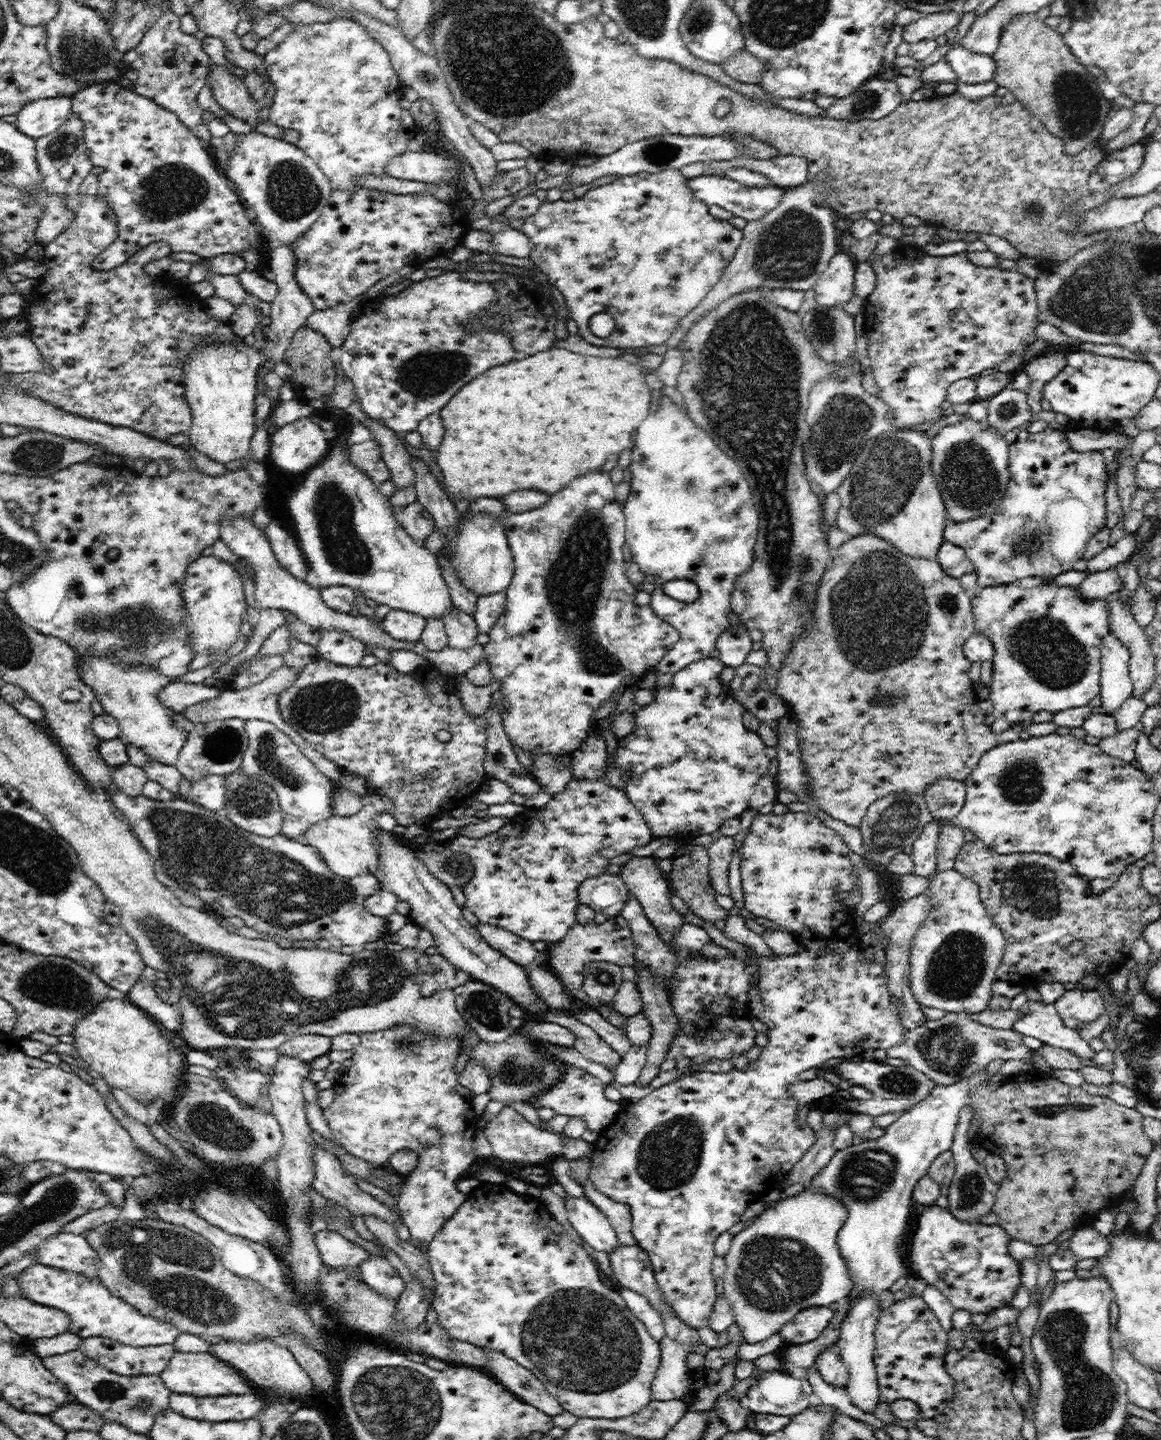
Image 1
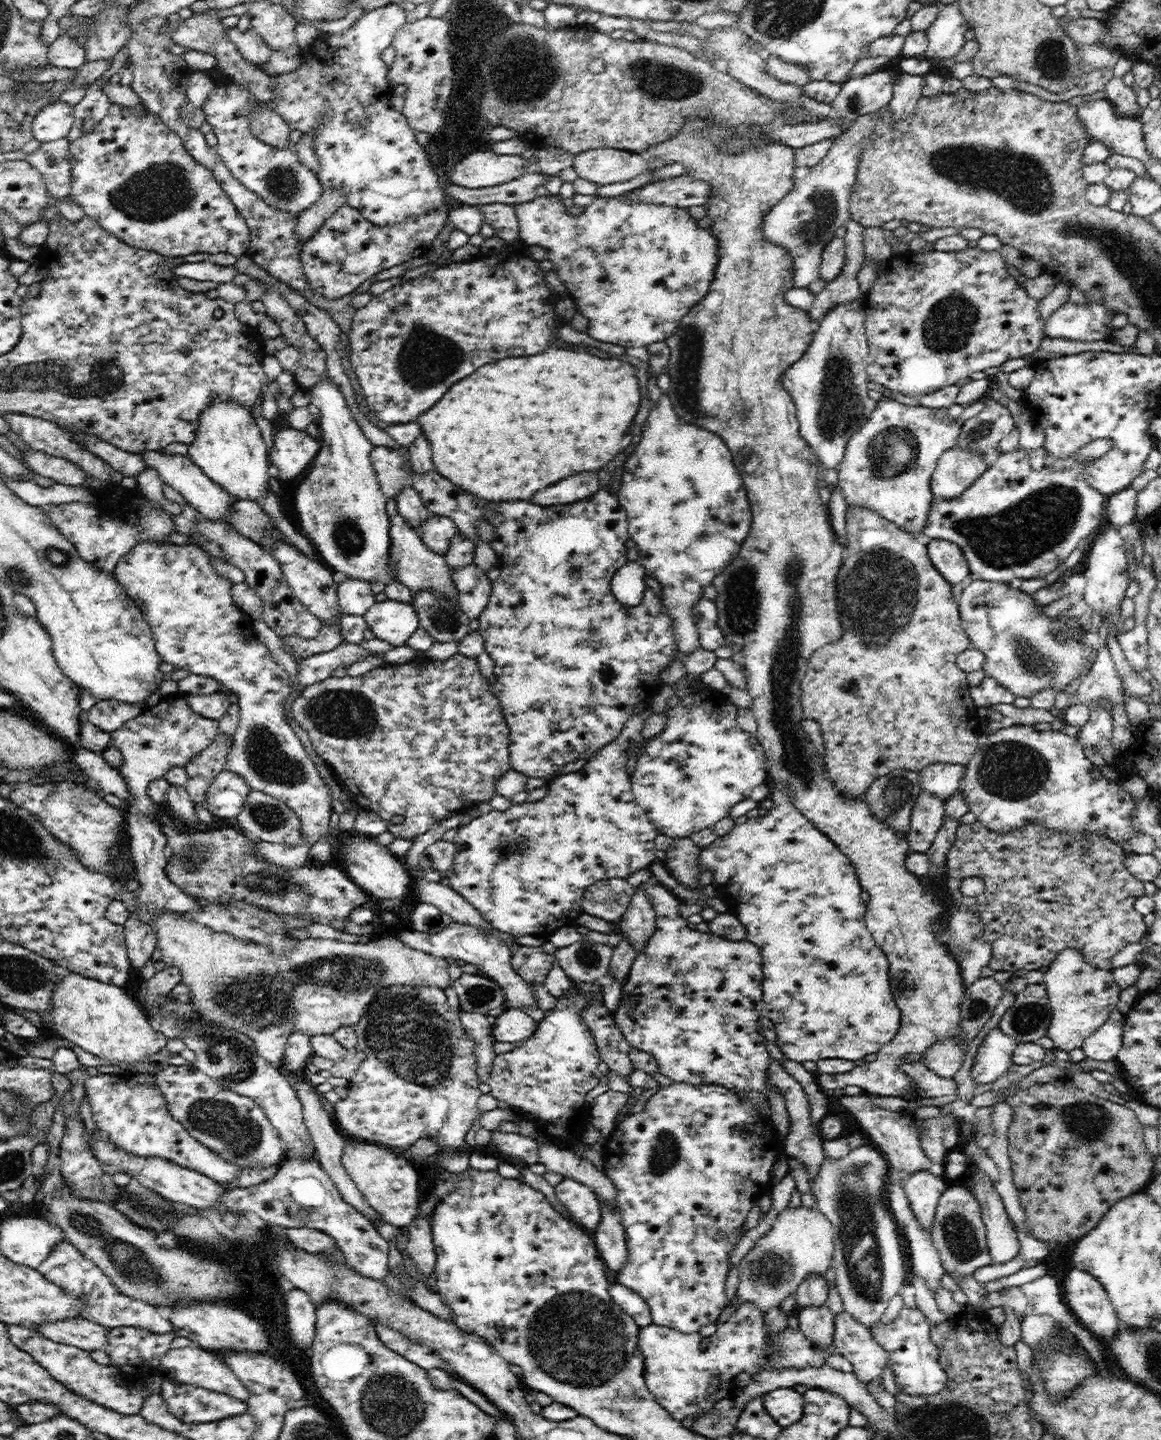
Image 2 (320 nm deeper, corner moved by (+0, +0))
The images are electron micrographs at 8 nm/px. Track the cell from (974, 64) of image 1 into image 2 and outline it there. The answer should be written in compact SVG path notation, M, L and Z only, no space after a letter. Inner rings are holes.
M946 5L938 20L927 30L929 45L925 59L957 57L966 42L966 30L970 28L957 5Z

